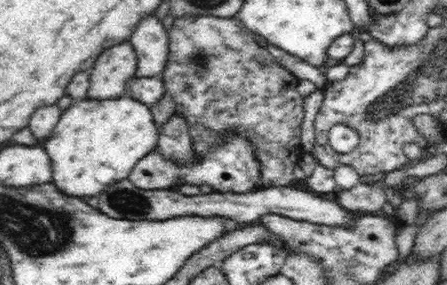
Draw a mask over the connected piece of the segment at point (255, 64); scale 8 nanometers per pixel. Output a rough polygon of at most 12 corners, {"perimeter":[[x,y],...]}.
{"perimeter":[[178,17],[160,78],[196,158],[298,184],[299,82],[236,17]]}

